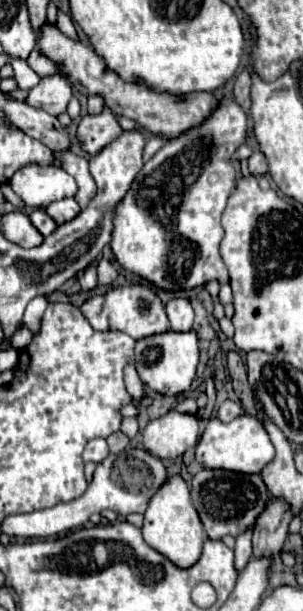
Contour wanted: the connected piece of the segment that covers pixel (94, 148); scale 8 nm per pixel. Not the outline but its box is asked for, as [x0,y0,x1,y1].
[78,107,122,155]

